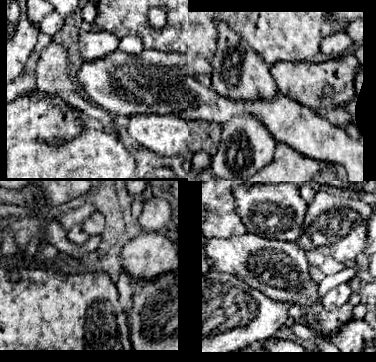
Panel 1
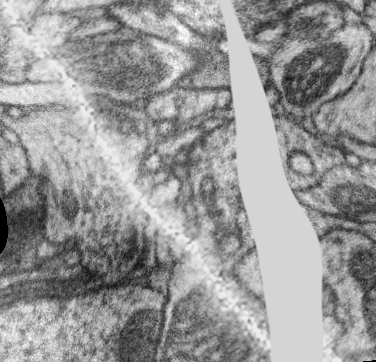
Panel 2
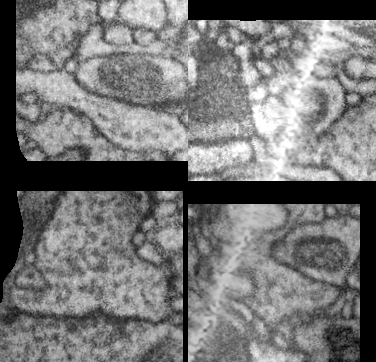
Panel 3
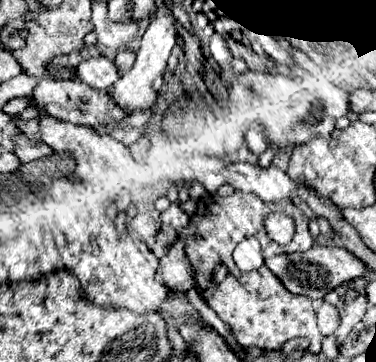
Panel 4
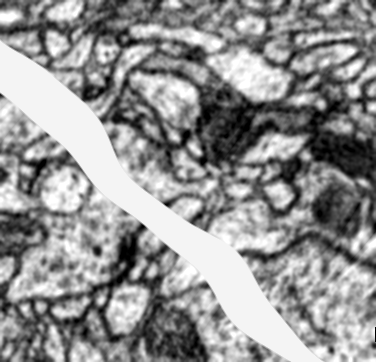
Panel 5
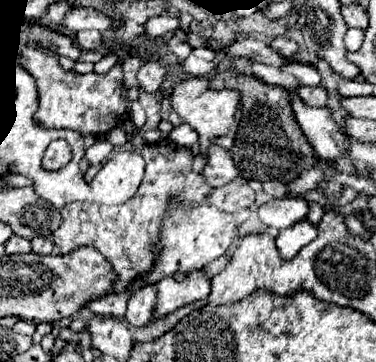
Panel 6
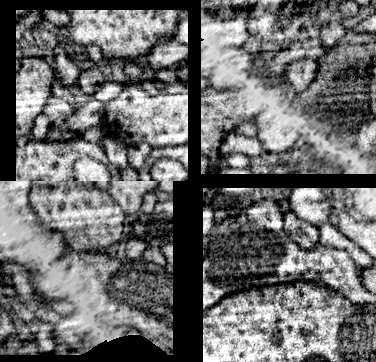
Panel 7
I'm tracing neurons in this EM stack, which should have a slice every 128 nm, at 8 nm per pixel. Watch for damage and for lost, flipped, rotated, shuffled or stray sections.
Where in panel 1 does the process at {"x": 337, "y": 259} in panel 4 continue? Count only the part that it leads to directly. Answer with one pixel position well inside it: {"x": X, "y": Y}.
{"x": 275, "y": 213}

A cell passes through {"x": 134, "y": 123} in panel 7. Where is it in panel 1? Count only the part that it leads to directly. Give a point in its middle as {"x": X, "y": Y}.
{"x": 289, "y": 179}

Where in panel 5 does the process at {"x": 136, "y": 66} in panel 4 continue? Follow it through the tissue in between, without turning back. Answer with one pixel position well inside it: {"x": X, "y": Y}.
{"x": 237, "y": 67}

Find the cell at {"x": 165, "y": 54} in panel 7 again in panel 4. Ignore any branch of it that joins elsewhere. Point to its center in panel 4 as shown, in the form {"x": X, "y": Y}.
{"x": 316, "y": 117}

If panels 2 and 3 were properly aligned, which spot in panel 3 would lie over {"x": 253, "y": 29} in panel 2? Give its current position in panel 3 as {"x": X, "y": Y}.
{"x": 251, "y": 89}

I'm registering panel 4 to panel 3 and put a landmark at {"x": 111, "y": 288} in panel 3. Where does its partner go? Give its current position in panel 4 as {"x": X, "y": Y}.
{"x": 84, "y": 271}

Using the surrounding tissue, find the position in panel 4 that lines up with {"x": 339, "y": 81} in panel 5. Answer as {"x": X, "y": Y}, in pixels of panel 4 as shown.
{"x": 35, "y": 125}

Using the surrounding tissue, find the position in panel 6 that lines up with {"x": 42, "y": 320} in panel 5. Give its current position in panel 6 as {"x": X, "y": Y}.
{"x": 77, "y": 316}

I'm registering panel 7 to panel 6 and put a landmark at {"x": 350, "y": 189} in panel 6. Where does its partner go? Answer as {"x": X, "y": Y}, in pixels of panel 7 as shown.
{"x": 255, "y": 154}

